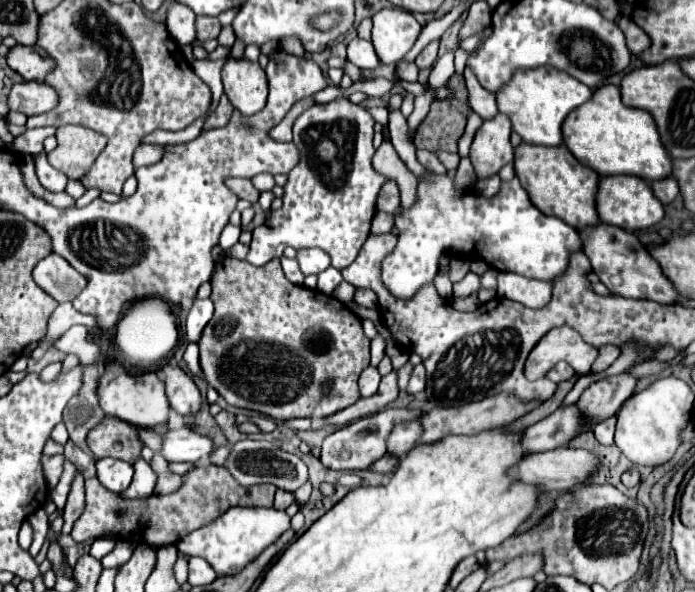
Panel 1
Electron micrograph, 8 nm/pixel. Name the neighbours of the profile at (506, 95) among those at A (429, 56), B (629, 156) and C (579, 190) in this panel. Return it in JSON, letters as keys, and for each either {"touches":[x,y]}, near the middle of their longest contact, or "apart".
{"A":"apart","B":{"touches":[569,114]},"C":{"touches":[542,146]}}

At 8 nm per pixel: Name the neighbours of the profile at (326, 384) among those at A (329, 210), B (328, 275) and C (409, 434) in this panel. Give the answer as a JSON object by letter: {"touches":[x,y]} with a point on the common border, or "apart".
{"A":{"touches":[260,265]},"B":{"touches":[322,292]},"C":"apart"}

